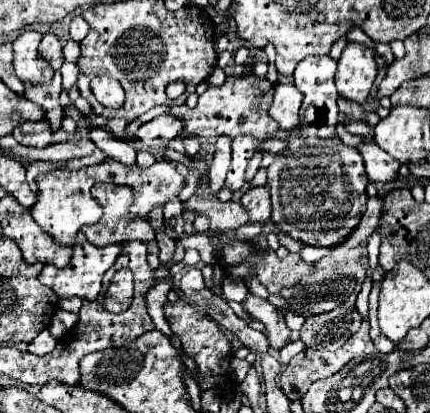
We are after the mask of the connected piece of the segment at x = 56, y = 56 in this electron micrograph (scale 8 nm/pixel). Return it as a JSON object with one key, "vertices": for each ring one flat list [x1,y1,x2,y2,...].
{"vertices":[[46,34,38,46,38,52,50,62,50,66,54,70,58,70,64,64,64,56,62,56,62,44,58,40,58,36,54,34]]}

